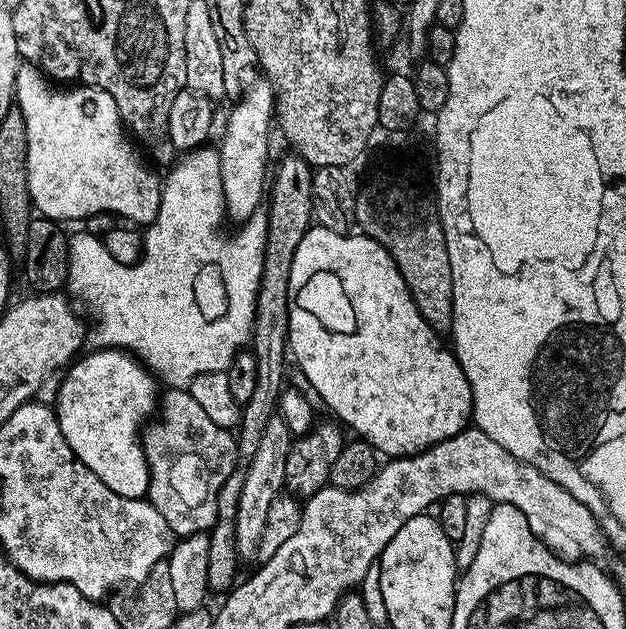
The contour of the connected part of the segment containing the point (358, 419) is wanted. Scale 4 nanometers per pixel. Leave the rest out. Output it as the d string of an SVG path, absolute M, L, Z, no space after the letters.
M314 224L311 225L306 235L300 240L296 248L295 258L292 260L291 279L288 280L288 320L290 321L288 350L296 361L297 369L307 377L308 383L320 394L326 410L329 411L339 423L351 426L357 437L378 451L379 455L389 456L391 459L409 458L430 446L440 444L461 430L467 429L474 413L474 397L470 381L464 376L462 366L454 351L449 345L441 342L439 331L433 330L424 320L420 308L416 308L416 300L412 300L412 292L408 292L408 284L404 284L404 276L400 276L400 268L396 268L396 260L388 256L388 252L376 240L367 238L361 232L341 234L332 232L328 228Z

